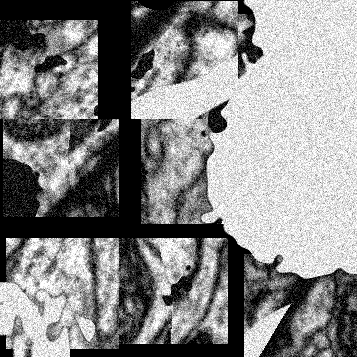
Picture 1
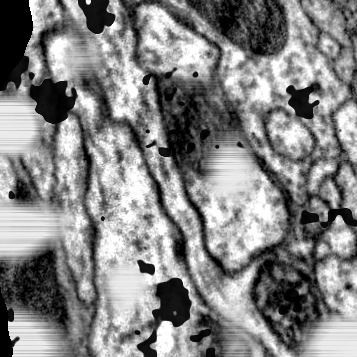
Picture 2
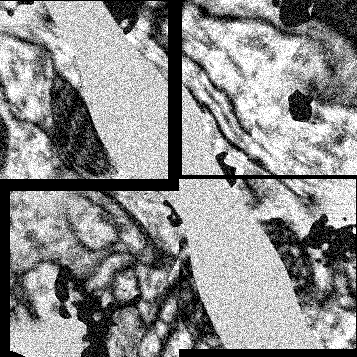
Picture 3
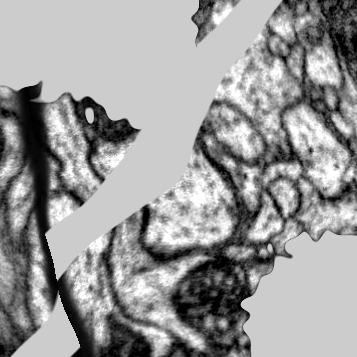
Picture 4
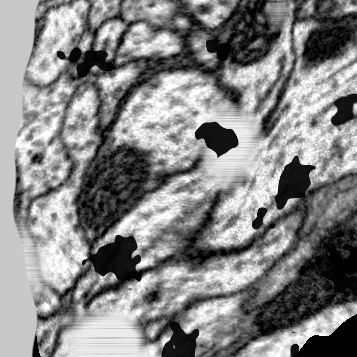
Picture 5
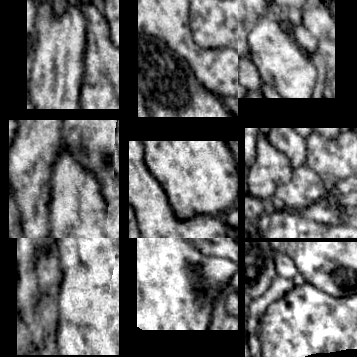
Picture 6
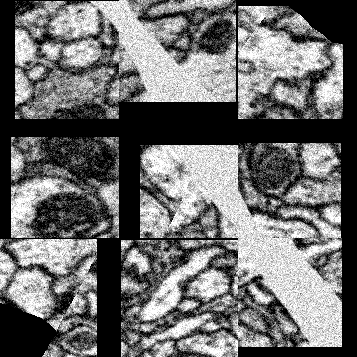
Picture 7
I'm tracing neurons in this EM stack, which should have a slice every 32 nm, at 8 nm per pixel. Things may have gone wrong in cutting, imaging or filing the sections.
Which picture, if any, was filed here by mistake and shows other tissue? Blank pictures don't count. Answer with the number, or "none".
7

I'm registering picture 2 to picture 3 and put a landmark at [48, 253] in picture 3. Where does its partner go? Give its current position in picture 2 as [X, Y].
[323, 110]

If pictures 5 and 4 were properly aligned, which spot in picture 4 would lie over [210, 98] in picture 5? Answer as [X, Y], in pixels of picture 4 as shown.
[188, 232]

